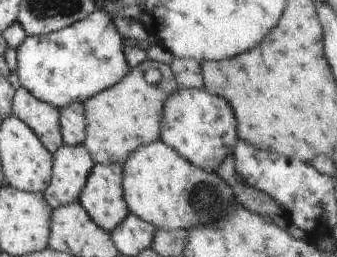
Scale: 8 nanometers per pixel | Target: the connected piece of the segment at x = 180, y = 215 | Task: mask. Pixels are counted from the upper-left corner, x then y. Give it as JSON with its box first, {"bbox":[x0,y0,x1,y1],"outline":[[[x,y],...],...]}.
{"bbox":[122,140,236,231],"outline":[[[161,140],[152,142],[148,146],[140,146],[136,152],[132,152],[122,163],[124,200],[129,212],[142,218],[144,222],[153,224],[158,230],[187,230],[191,231],[200,226],[218,224],[228,214],[236,210],[234,191],[231,186],[220,178],[214,171],[205,171],[184,160],[180,154],[166,146]]]}

